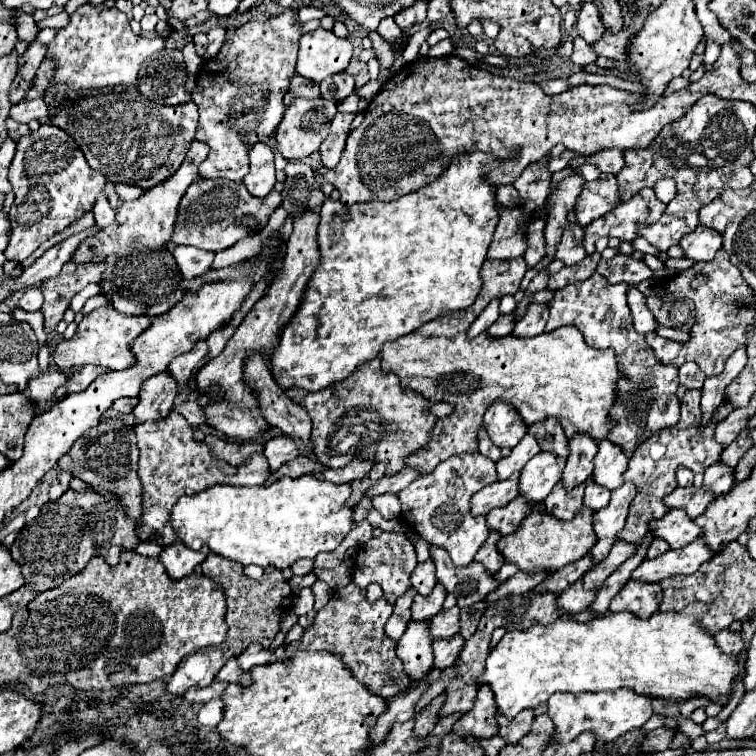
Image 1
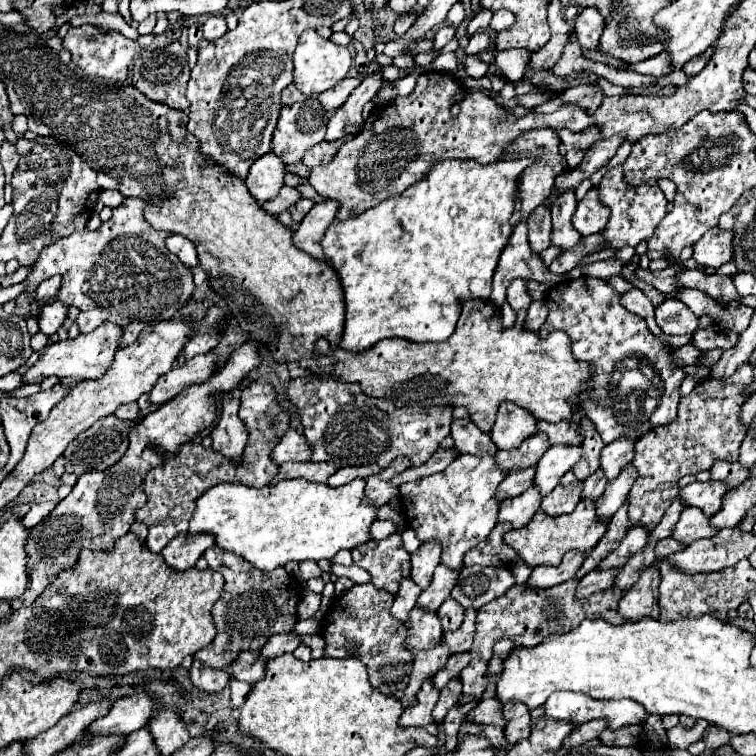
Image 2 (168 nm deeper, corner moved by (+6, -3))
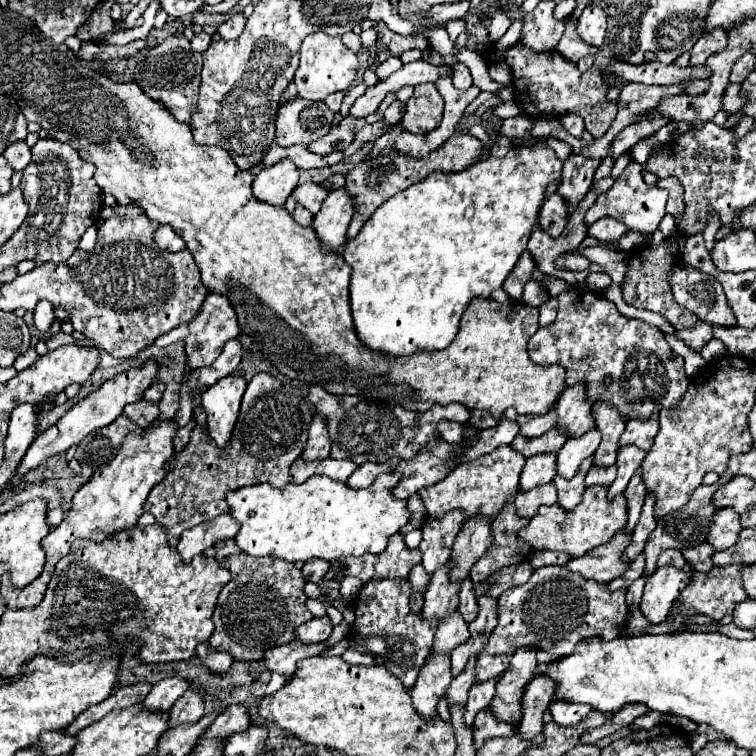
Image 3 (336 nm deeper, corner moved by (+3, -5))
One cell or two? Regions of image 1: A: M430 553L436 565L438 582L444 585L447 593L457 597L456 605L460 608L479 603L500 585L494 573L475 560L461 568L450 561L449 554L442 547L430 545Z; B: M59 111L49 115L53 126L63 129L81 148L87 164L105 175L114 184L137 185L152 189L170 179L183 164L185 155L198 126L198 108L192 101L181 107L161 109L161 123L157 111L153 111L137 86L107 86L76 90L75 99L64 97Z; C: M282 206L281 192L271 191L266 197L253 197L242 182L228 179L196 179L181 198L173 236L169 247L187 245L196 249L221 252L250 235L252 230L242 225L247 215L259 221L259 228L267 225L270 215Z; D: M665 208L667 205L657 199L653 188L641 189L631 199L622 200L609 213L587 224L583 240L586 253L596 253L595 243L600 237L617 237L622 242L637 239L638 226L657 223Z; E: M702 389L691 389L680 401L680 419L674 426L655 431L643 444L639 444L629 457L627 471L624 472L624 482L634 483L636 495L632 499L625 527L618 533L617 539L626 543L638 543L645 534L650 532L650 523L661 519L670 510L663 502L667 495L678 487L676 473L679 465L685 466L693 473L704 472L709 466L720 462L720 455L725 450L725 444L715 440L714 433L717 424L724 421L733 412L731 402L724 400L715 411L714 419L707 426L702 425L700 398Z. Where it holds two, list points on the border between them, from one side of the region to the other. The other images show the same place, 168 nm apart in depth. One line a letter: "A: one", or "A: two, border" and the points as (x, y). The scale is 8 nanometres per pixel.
A: one
B: one
C: one
D: one
E: one

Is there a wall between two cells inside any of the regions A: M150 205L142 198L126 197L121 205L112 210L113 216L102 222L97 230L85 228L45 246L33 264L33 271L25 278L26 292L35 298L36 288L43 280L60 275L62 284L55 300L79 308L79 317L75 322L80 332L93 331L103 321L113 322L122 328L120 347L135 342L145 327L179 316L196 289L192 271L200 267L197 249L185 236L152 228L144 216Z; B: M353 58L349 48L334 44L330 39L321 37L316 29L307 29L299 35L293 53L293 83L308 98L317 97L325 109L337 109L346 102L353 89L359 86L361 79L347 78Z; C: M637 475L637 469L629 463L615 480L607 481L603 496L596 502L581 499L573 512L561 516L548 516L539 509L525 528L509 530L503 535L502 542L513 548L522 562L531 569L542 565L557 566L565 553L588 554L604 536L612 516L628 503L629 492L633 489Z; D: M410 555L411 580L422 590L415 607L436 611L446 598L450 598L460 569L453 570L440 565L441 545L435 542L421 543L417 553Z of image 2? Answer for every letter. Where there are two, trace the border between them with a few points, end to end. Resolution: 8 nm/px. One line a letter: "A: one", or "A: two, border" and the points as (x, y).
A: two, border (170, 233), (165, 241), (166, 247), (192, 270)
B: two, border (346, 77), (330, 87), (315, 96)
C: two, border (596, 502), (596, 517), (607, 523)
D: two, border (439, 564), (434, 569), (430, 584), (422, 590)

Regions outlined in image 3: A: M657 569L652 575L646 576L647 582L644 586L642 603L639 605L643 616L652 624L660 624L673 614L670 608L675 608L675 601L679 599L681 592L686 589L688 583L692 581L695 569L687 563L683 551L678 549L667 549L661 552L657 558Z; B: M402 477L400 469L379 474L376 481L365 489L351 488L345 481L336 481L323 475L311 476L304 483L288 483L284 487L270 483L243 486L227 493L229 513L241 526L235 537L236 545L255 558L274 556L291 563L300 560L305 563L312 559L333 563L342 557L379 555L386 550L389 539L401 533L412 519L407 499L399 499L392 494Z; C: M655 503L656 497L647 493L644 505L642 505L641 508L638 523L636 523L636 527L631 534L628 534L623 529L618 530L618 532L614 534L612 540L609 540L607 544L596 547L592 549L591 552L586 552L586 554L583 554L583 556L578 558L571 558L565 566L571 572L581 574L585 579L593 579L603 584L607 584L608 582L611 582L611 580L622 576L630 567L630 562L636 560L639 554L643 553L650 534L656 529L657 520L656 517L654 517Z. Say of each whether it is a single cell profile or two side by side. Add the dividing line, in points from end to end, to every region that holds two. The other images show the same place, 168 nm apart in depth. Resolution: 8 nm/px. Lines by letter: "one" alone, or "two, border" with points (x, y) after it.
A: two, border (689, 566), (680, 568), (670, 564), (657, 567)
B: one
C: two, border (631, 534), (631, 539), (622, 554), (622, 557), (629, 562)

